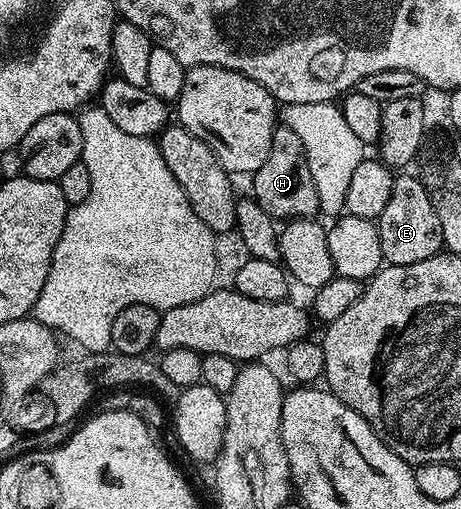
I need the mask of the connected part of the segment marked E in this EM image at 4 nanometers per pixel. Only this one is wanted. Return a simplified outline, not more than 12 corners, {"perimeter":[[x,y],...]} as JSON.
{"perimeter":[[402,172],[376,219],[383,259],[416,264],[444,250],[421,177]]}

